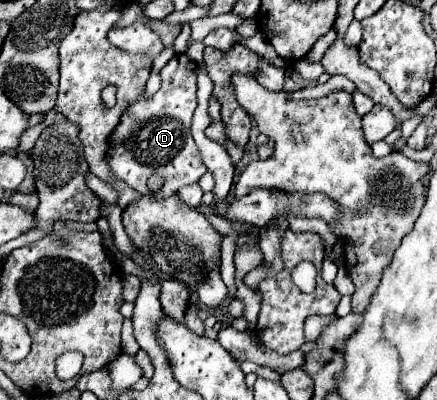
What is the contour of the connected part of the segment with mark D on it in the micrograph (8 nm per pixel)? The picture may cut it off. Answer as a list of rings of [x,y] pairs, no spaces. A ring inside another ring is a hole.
[[[176,54],[162,68],[162,88],[150,100],[140,96],[140,102],[132,104],[132,108],[124,112],[120,128],[116,128],[116,136],[112,136],[112,148],[108,156],[112,174],[140,194],[148,194],[146,180],[150,174],[162,174],[166,178],[164,188],[156,192],[156,198],[172,196],[182,186],[196,184],[206,174],[200,150],[196,148],[196,142],[190,134],[192,116],[198,104],[196,68],[196,62],[192,62],[186,54]]]

